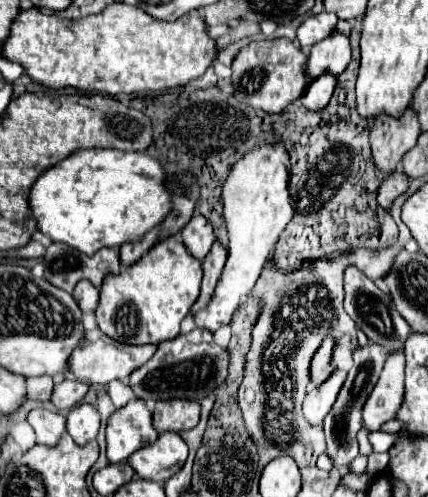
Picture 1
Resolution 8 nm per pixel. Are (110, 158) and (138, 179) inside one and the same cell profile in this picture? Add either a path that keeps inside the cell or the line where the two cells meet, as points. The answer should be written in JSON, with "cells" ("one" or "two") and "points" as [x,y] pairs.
{"cells":"one","points":[[125,172]]}

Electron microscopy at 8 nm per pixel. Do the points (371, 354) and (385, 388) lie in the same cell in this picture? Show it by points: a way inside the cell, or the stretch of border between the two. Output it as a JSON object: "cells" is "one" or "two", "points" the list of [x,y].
{"cells":"two","points":[[363,428],[361,410],[379,381],[379,376],[383,371],[389,352]]}

